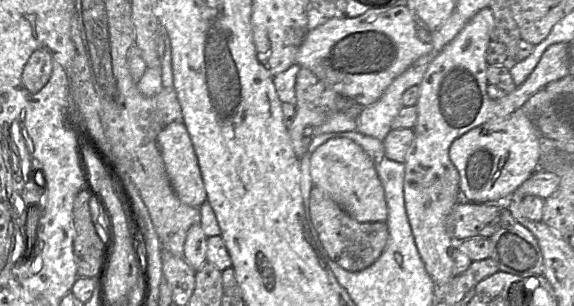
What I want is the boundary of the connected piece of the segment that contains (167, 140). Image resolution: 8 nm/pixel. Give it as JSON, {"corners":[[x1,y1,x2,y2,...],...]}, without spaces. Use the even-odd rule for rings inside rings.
{"corners":[[183,122,168,124,157,136,166,173,178,198,186,205,199,207,207,201,198,159]]}

